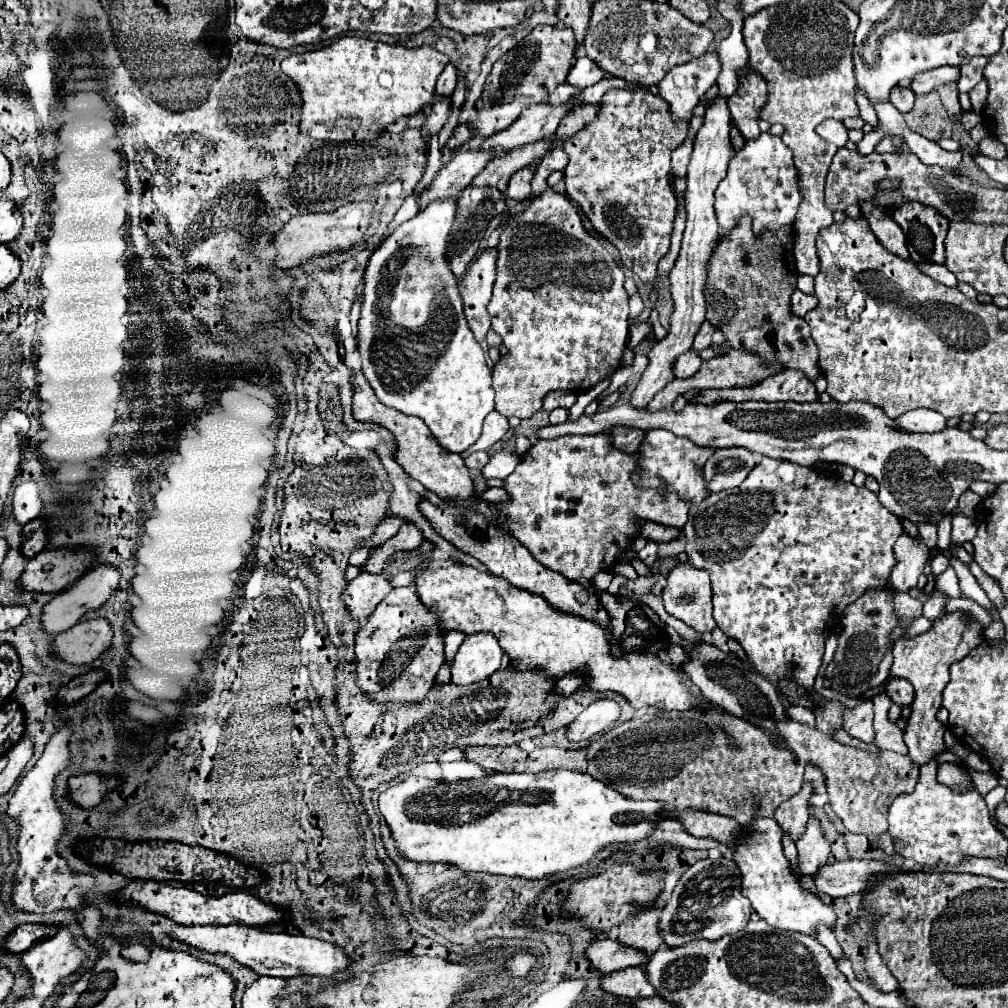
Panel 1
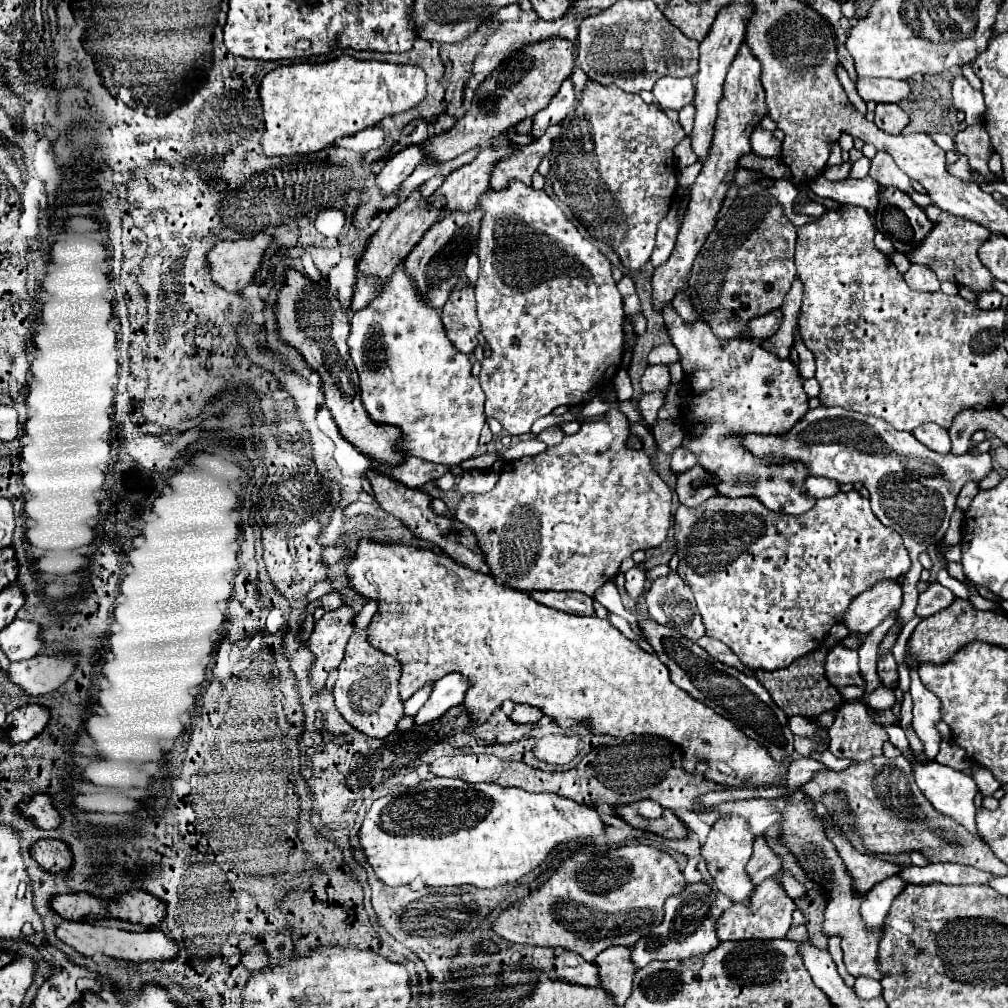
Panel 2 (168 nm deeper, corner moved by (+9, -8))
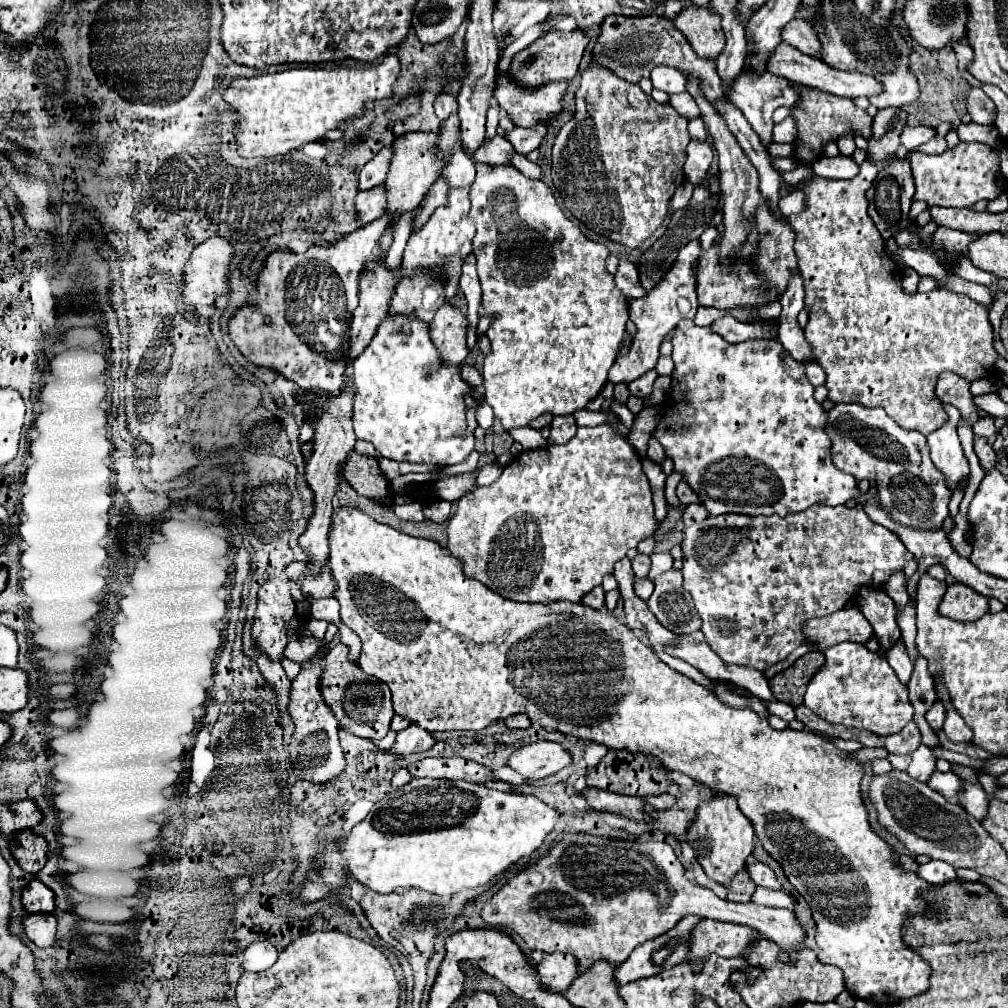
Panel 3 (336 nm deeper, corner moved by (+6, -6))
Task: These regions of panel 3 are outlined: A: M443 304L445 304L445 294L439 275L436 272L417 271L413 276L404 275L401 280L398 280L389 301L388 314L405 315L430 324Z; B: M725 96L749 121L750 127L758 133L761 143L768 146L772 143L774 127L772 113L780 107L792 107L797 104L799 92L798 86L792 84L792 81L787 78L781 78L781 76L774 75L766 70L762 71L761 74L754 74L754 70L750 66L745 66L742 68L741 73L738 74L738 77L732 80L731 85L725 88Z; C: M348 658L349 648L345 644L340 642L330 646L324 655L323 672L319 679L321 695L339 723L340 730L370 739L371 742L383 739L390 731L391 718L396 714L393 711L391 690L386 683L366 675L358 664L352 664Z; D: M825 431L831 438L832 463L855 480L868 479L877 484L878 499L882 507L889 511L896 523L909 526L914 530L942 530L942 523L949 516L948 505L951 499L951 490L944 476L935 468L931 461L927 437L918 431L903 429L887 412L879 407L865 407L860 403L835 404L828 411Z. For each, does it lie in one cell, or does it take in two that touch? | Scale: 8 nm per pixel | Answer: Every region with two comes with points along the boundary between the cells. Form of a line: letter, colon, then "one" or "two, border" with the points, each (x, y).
A: one
B: one
C: one
D: one

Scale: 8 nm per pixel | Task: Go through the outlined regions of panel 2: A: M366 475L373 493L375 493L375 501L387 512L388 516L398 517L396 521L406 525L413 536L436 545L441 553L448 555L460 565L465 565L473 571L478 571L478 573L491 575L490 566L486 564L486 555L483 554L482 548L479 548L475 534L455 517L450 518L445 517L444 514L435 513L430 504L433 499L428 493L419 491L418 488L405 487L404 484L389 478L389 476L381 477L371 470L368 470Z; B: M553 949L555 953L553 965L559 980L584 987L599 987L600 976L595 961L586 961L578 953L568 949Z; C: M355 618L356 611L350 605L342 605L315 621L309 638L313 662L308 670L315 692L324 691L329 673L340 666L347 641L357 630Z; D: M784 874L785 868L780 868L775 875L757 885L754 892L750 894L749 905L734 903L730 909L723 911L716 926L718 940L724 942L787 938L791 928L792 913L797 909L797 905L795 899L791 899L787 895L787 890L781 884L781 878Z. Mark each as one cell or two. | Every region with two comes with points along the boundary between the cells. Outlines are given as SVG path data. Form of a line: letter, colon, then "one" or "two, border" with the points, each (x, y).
A: one
B: one
C: one
D: one

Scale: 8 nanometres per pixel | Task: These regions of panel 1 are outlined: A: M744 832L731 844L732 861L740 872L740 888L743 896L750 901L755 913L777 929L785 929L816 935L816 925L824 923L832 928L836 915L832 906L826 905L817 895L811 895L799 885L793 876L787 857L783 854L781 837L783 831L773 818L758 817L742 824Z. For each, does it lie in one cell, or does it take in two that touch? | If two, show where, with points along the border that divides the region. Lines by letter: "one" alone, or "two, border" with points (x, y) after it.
A: one

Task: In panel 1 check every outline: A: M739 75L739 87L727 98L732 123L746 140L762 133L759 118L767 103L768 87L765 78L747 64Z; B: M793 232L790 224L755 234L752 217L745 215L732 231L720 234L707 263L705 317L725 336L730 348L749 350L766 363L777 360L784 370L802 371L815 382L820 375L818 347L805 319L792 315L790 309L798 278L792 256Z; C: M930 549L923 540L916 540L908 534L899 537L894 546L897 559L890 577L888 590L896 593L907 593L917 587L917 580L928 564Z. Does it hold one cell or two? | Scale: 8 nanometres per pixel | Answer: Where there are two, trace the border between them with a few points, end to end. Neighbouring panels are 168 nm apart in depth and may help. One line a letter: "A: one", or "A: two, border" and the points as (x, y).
A: one
B: one
C: one

